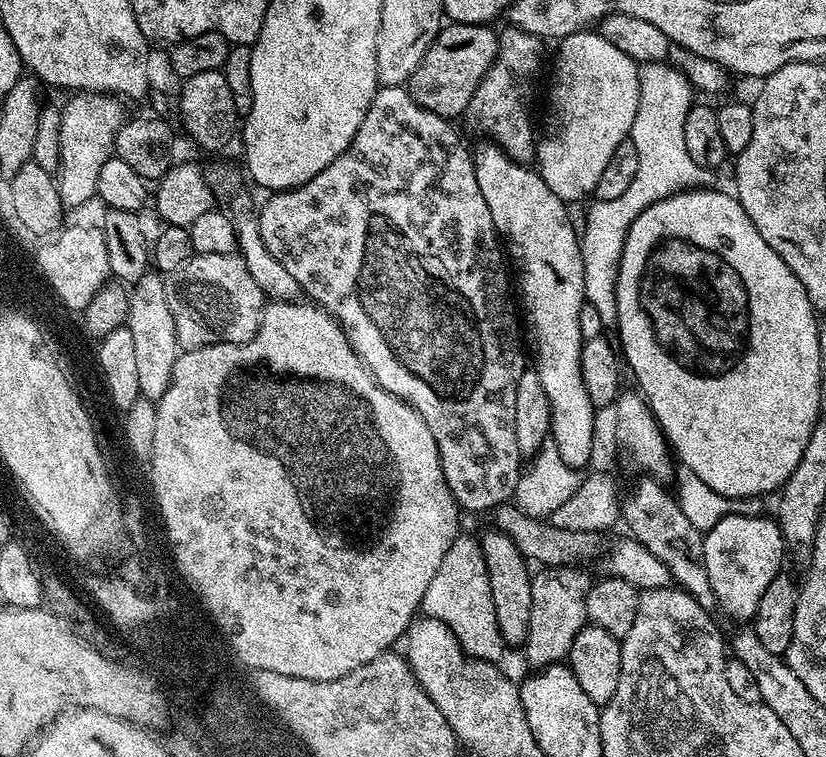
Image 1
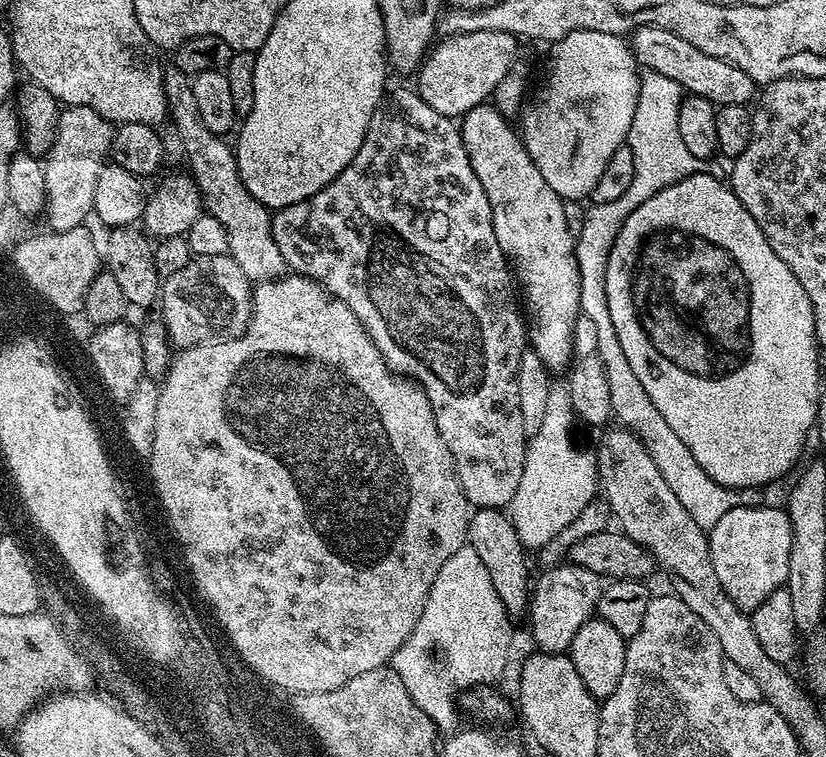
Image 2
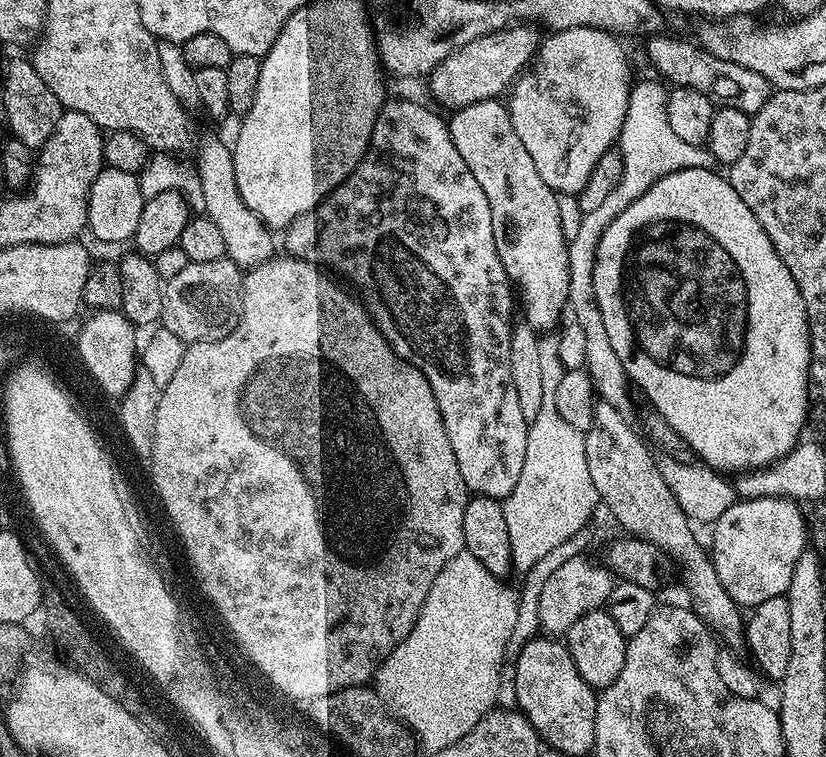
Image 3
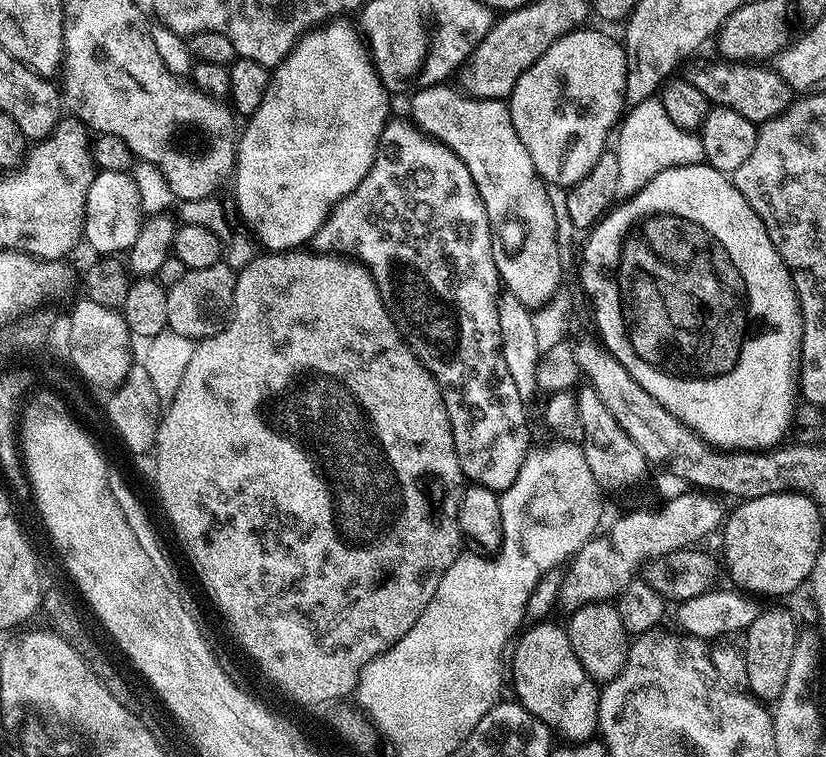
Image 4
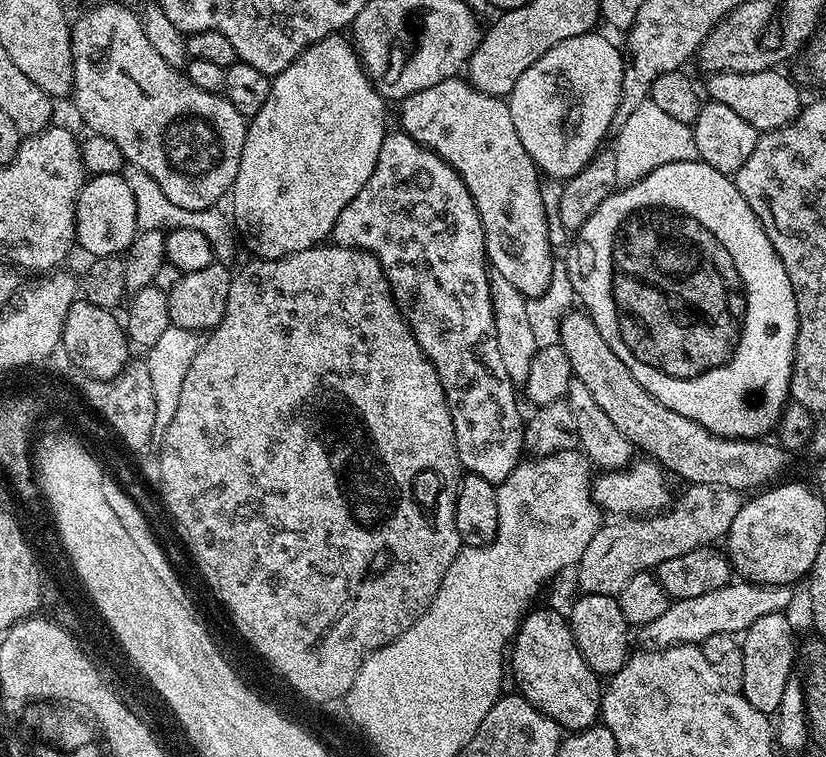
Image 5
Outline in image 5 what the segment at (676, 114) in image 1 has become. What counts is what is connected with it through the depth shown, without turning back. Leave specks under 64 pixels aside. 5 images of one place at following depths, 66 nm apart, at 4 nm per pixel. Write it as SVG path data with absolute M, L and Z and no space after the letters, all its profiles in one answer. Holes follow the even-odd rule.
M651 98L639 104L626 118L626 122L619 125L620 133L616 136L614 151L618 158L617 185L627 186L638 182L651 172L656 172L658 166L667 164L687 164L698 157L698 146L694 146L694 134L691 124L678 122L678 118L670 118L659 106L654 106Z

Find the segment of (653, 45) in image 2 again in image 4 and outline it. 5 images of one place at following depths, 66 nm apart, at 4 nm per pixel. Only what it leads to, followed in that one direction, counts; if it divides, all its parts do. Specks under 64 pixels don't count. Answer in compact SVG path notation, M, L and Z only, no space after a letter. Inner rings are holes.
M723 58L715 59L693 59L691 62L685 63L682 68L683 79L688 80L690 86L695 86L697 90L702 90L702 94L706 94L709 105L734 110L736 113L742 114L742 118L746 118L750 123L759 126L767 122L770 118L774 118L784 112L789 104L792 103L794 99L792 87L771 67L762 68L766 66L761 66L756 62L729 62Z

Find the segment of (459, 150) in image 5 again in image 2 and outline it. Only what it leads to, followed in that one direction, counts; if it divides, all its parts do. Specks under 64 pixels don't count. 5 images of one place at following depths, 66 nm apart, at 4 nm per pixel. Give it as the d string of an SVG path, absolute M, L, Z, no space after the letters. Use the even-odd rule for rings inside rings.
M491 103L479 104L462 117L459 125L460 137L466 146L466 154L470 158L470 166L474 166L474 174L478 174L478 182L482 182L482 190L486 190L486 198L490 202L492 221L494 222L494 238L498 238L498 246L504 251L514 280L524 287L522 304L526 309L526 340L531 351L536 352L549 373L563 373L573 363L572 335L574 322L581 315L579 304L580 276L578 262L575 260L574 237L567 230L566 217L561 200L554 190L550 190L546 178L538 171L538 166L530 158L523 139L509 119L501 115Z

